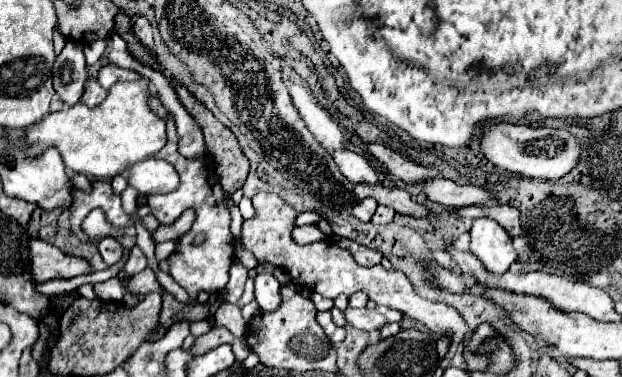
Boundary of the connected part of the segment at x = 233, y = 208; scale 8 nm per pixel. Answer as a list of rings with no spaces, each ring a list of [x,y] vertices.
[[[225,193],[225,201],[223,203],[231,211],[231,217],[233,217],[233,221],[231,221],[231,233],[233,233],[235,241],[239,241],[239,237],[241,237],[241,223],[243,223],[243,217],[239,213],[239,207],[231,201],[231,197],[227,193]]]

